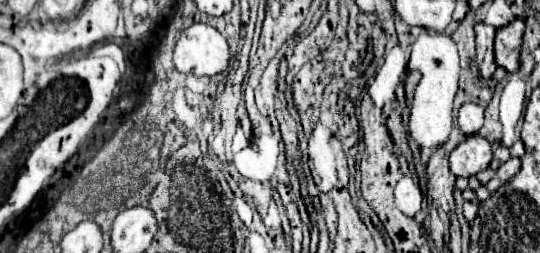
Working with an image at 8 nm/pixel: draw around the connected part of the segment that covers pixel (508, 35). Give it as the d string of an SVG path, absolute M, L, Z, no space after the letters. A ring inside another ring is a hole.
M513 20L511 24L503 26L495 34L495 62L497 66L503 66L507 72L519 70L519 54L521 54L521 42L523 42L523 20Z

